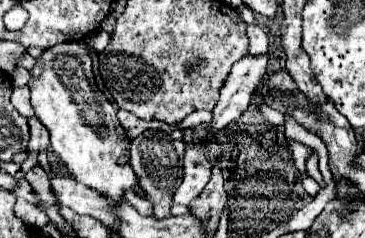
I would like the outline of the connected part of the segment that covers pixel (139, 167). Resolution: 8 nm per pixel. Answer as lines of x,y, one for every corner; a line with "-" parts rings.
146,130
144,134
136,136
130,146
132,154
132,168
140,178
142,190
156,202
154,218
168,218
170,206
172,206
172,194
176,190
176,182
168,180
180,180
182,178
182,158
184,158
184,142
182,140
172,140
168,132
160,130

